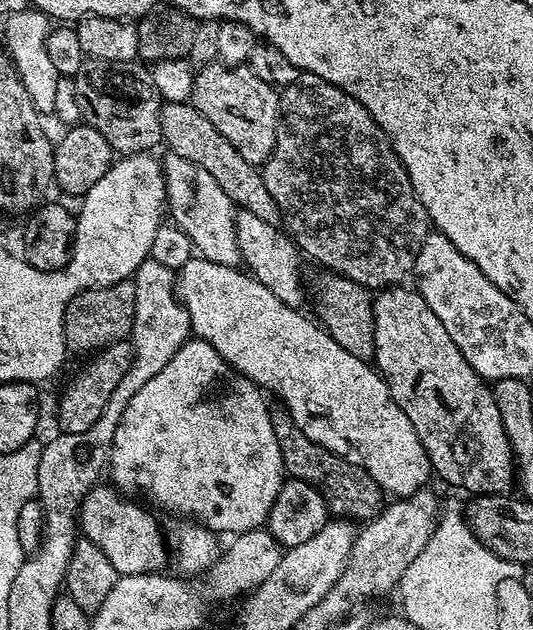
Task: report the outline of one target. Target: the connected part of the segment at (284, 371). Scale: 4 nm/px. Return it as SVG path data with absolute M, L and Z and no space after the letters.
M192 257L177 272L175 293L189 313L194 338L213 345L232 371L252 379L264 392L272 391L296 420L304 421L310 415L328 419L332 429L355 450L354 458L359 466L366 469L369 477L373 477L388 496L406 497L428 486L427 478L432 478L433 472L429 457L417 437L417 429L413 429L413 421L405 417L405 409L393 401L387 382L368 360L353 357L349 349L341 349L341 345L337 345L337 341L333 341L330 333L324 331L318 322L306 319L302 310L278 300L265 285L238 268Z

